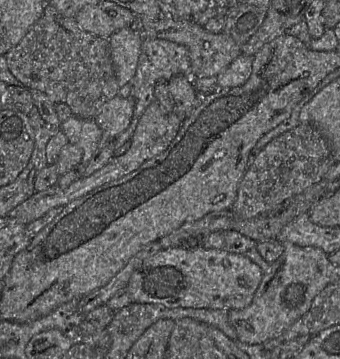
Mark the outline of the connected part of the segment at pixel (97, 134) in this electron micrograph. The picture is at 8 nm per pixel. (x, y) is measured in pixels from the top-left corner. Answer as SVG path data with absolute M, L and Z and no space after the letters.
M72 116L61 123L60 130L66 135L69 143L82 149L83 159L80 164L86 166L102 143L103 131L96 121Z

